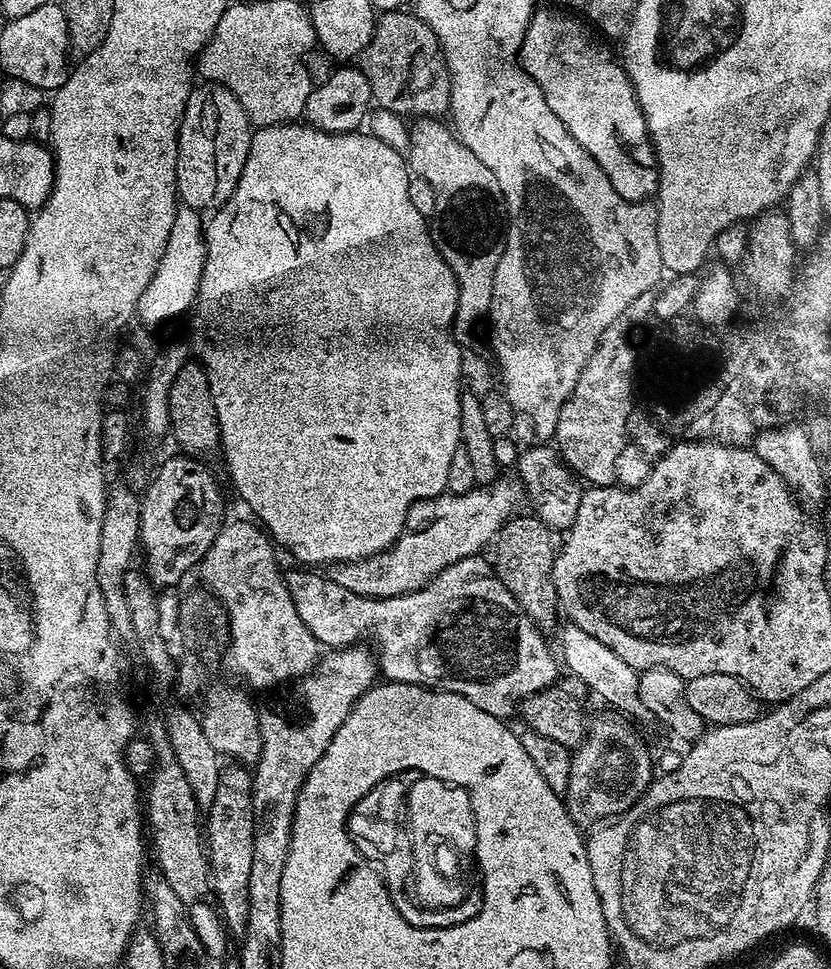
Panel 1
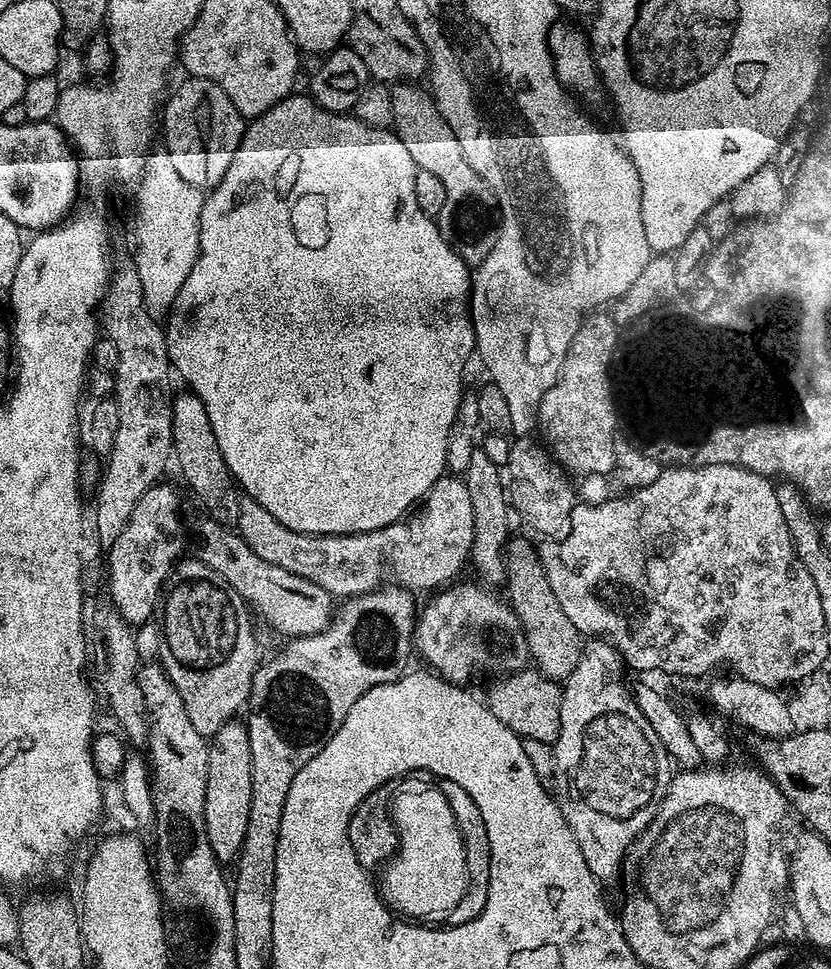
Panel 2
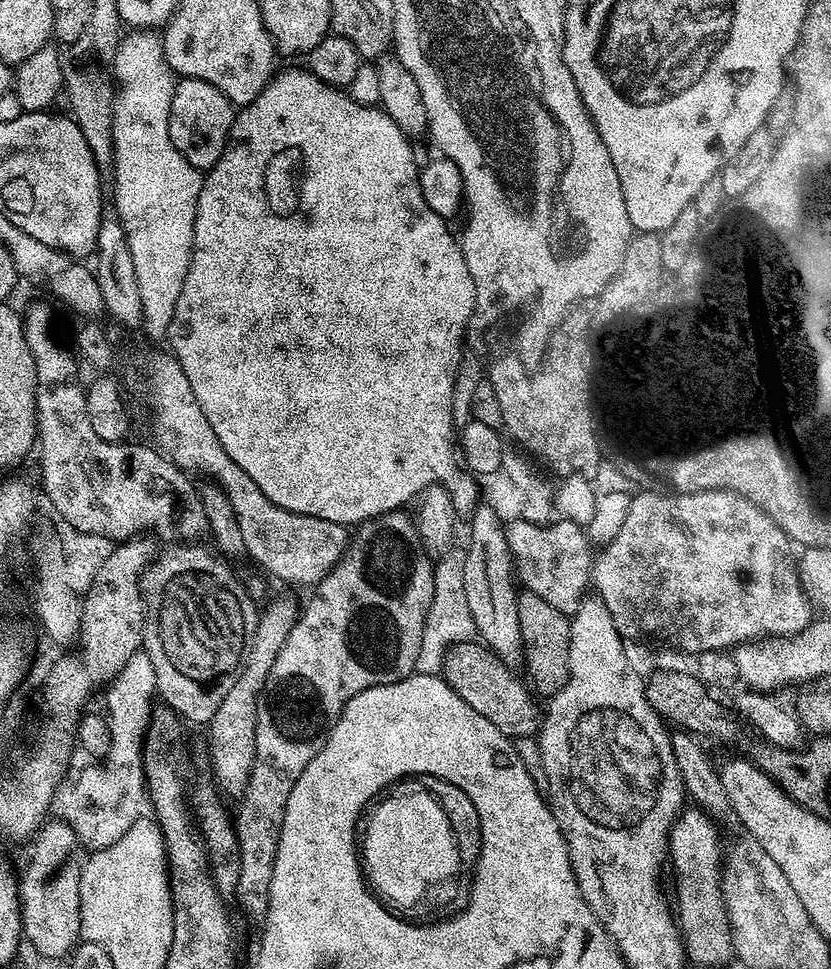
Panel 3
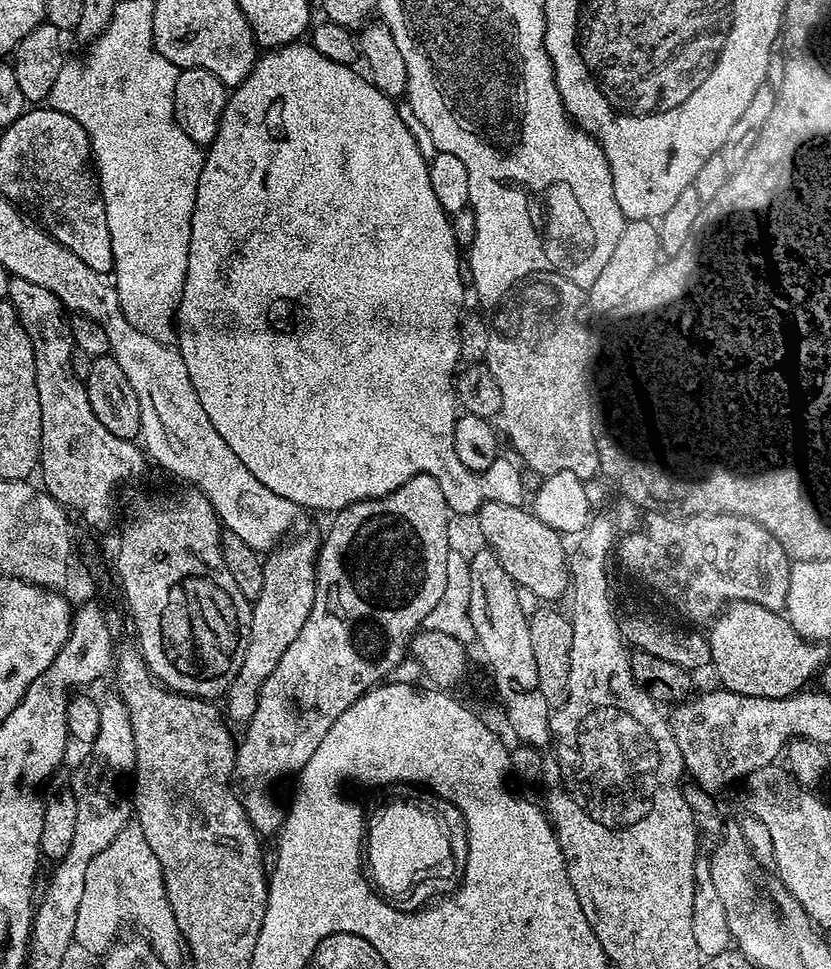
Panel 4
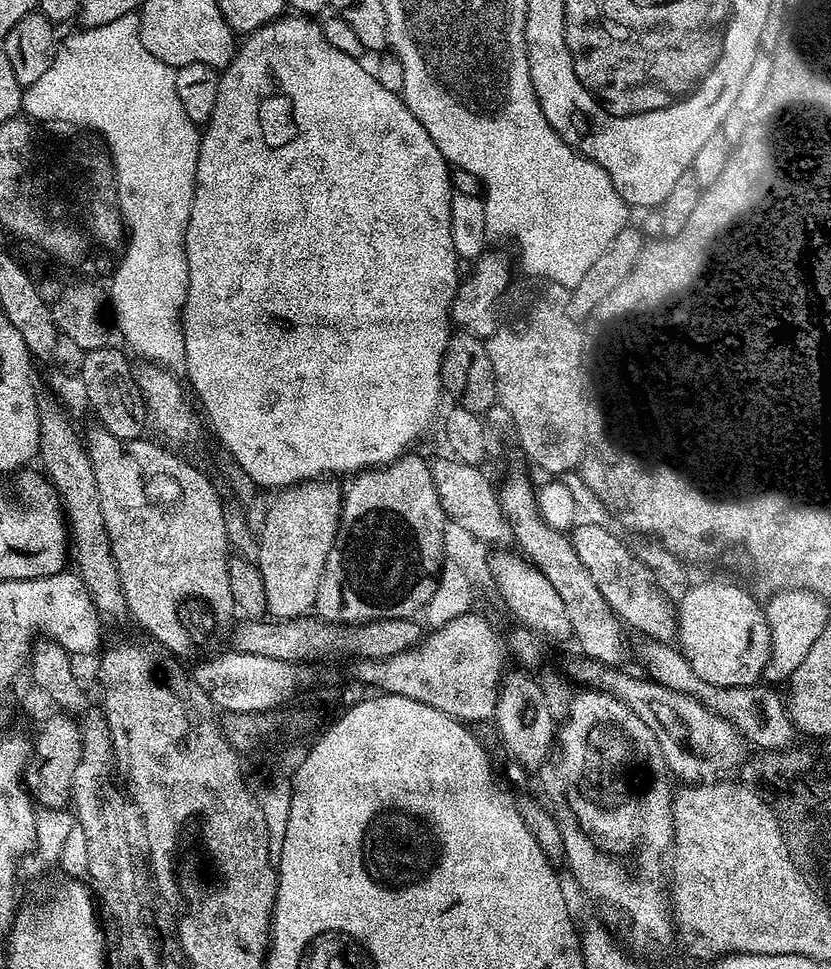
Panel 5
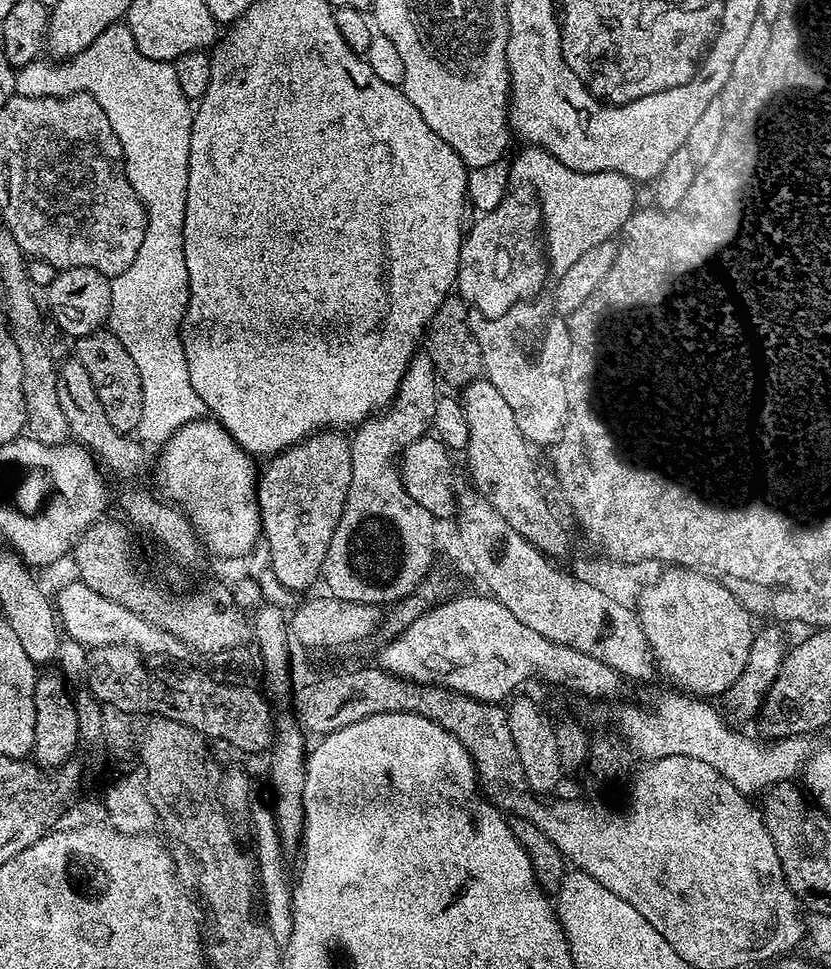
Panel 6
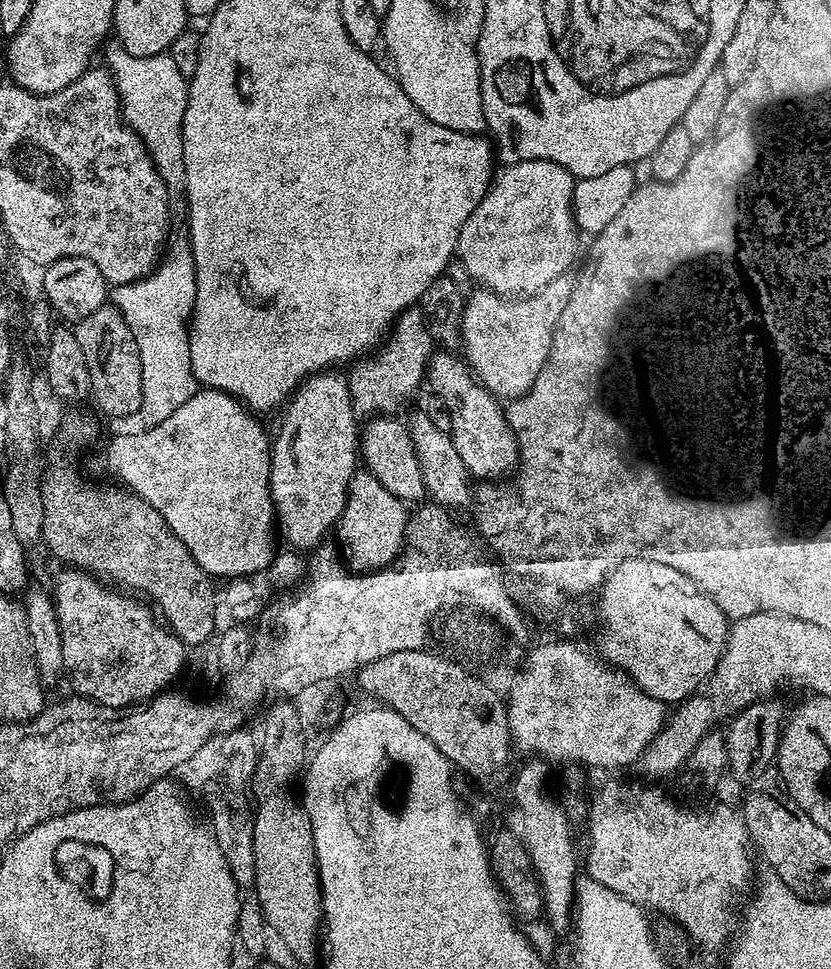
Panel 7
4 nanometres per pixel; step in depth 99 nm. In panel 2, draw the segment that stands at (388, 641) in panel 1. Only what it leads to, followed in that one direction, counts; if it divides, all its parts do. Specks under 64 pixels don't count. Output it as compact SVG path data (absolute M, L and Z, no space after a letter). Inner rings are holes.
M201 520L204 563L212 565L218 575L224 576L226 582L234 586L236 593L257 617L262 616L273 624L284 638L313 636L326 627L334 615L334 598L326 589L310 582L310 578L290 574L290 570L282 570L282 566L274 566L274 562L258 558L258 554L254 554L254 550L250 550L250 546L246 546L244 539L231 527L219 524L217 520ZM460 583L437 591L433 595L437 596L425 608L423 605L419 609L414 637L418 656L429 664L425 665L435 675L461 686L467 685L467 680L479 672L511 674L521 671L529 659L527 642L509 601L487 596L479 583Z

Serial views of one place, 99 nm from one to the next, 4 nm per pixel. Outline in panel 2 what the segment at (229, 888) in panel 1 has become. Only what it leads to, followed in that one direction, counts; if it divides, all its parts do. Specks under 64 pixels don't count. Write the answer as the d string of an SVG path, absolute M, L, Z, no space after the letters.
M233 718L210 737L208 765L206 766L206 802L204 803L204 829L210 846L222 866L232 866L240 858L246 842L246 826L250 826L250 790L252 789L252 755L247 723Z

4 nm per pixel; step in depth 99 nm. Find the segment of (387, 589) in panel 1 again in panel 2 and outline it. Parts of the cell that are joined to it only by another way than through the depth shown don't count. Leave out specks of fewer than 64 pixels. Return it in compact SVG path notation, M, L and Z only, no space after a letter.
M456 474L441 476L419 501L415 512L416 516L407 517L409 525L397 522L373 532L315 536L282 526L266 506L244 498L240 502L238 534L258 558L266 558L266 562L274 562L274 566L282 566L290 574L310 578L310 582L322 586L333 598L361 596L385 582L421 594L427 588L436 590L455 581L460 567L469 563L474 524L467 483Z

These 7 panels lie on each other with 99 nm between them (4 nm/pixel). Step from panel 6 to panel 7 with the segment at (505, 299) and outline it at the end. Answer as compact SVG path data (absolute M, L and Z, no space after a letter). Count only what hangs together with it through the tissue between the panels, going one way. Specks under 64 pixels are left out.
M541 157L521 158L501 172L493 179L482 202L460 227L456 256L466 266L469 279L480 283L477 285L483 289L509 298L530 297L577 260L580 237L572 210L576 178L569 174L567 168L546 162Z

